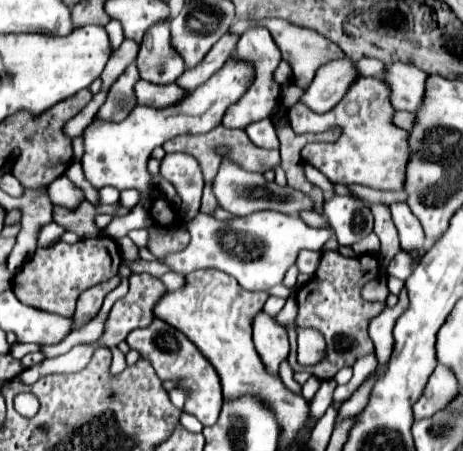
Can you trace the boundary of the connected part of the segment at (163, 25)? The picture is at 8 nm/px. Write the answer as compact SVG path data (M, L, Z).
M169 19L159 21L147 31L135 63L145 81L161 85L173 83L185 71L183 57L171 45Z

